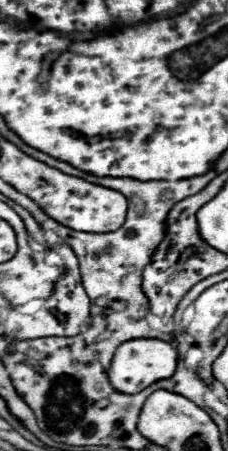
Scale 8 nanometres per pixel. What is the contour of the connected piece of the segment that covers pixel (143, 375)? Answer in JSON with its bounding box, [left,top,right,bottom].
[109,338,179,394]

